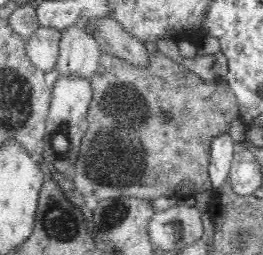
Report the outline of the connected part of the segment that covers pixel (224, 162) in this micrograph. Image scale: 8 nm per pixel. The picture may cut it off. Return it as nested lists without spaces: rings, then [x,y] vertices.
[[[224,134],[216,137],[212,141],[210,150],[210,165],[208,165],[208,175],[212,181],[212,188],[219,188],[226,180],[230,171],[231,161],[233,160],[233,147],[237,139]]]

